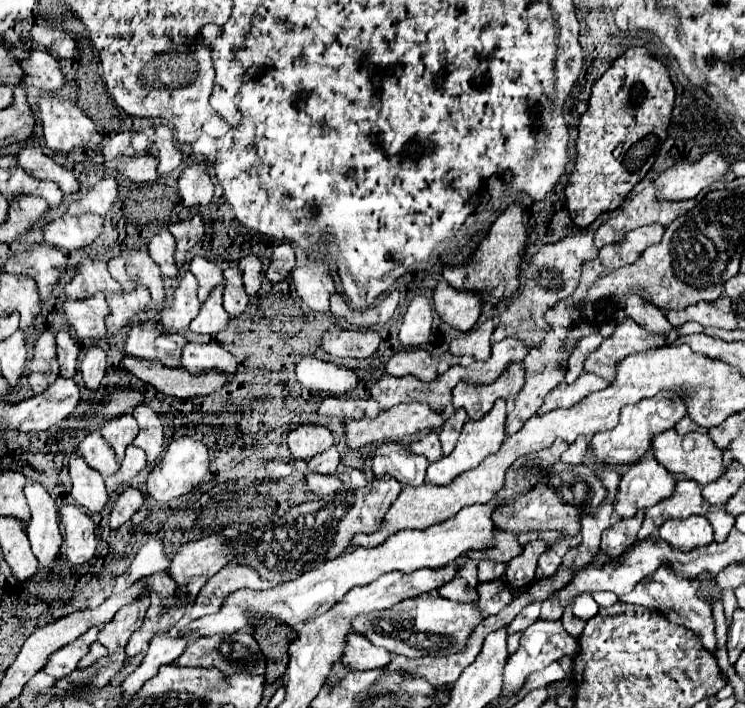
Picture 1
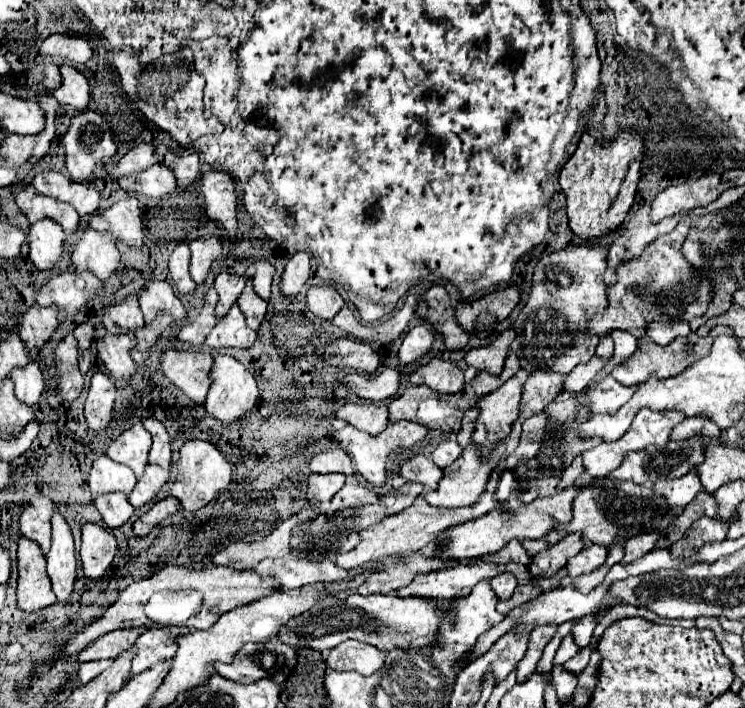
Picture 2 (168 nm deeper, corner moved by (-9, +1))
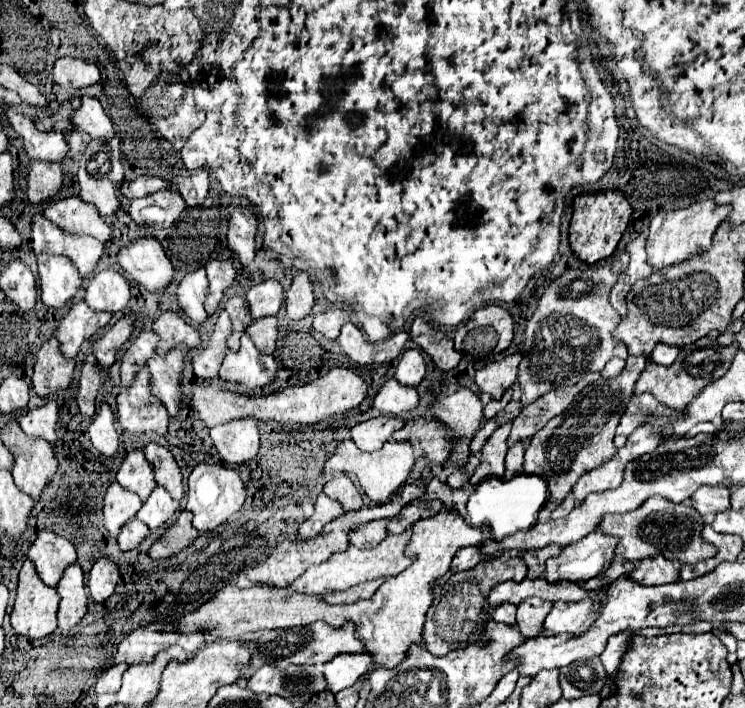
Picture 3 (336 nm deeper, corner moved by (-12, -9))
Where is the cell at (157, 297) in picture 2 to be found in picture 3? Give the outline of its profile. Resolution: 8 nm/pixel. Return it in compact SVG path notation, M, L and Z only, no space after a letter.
M166 310L162 312L154 324L152 324L152 330L160 336L160 342L156 346L156 352L160 354L166 354L168 348L174 348L176 344L184 342L186 346L194 348L200 344L200 334L194 326L190 326L178 312L172 312L172 310Z

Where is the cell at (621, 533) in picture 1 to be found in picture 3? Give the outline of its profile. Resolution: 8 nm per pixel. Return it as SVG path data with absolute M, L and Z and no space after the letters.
M658 554L654 558L642 558L640 562L636 562L636 568L628 576L644 586L652 586L652 584L666 584L678 580L678 570L680 562L668 560Z

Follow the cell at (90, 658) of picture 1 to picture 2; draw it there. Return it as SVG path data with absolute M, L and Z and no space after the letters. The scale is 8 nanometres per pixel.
M99 660L99 662L87 662L87 664L81 664L81 670L79 670L81 682L87 684L87 680L99 676L109 664L111 664L111 660Z

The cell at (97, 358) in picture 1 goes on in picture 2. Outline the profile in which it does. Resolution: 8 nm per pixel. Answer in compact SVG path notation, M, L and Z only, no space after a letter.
M95 372L91 378L89 396L85 402L85 420L93 432L103 432L113 418L115 386L103 372Z

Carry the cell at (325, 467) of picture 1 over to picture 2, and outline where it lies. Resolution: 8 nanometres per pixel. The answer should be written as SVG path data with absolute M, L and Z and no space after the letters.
M311 474L309 488L307 488L307 500L311 504L327 502L343 488L343 484L345 484L345 476L341 474Z

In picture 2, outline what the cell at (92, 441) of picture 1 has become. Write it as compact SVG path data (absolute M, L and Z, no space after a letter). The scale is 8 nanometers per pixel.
M107 454L99 456L93 462L93 468L89 474L89 488L91 488L93 498L101 494L111 494L111 492L121 492L129 496L135 484L137 484L135 474L129 468L125 468L123 464L109 460Z

